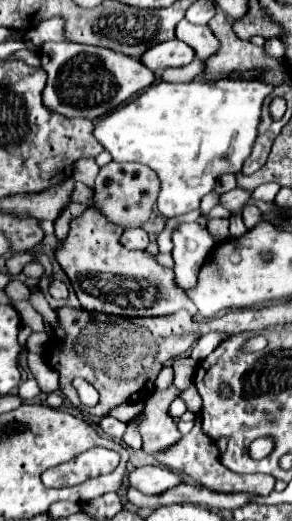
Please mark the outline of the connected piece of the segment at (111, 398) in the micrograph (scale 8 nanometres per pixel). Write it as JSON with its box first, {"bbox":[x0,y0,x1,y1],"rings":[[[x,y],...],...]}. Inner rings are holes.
{"bbox":[45,306,203,418],"rings":[[[63,306],[57,308],[57,318],[59,318],[59,326],[67,332],[65,338],[51,338],[45,346],[45,360],[47,364],[59,374],[59,392],[75,406],[85,410],[87,414],[93,414],[97,418],[103,418],[109,414],[111,408],[125,404],[125,402],[139,402],[145,400],[153,394],[153,382],[157,378],[157,374],[161,372],[163,364],[167,360],[175,360],[177,356],[185,354],[187,348],[203,334],[203,326],[199,322],[195,322],[187,310],[169,314],[169,316],[111,316],[105,312],[91,312],[91,310],[83,310],[83,308],[71,308],[71,306]],[[73,378],[85,378],[89,384],[95,386],[95,390],[99,392],[99,404],[93,408],[85,408],[81,406],[75,390],[71,388],[71,380]]]}

